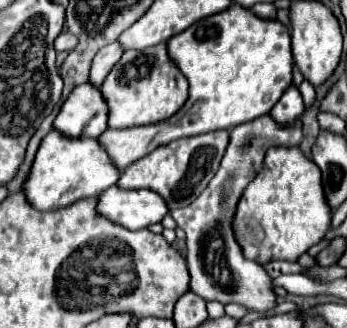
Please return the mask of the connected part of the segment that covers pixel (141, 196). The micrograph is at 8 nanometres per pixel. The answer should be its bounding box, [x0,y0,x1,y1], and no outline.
[99,185,169,231]

